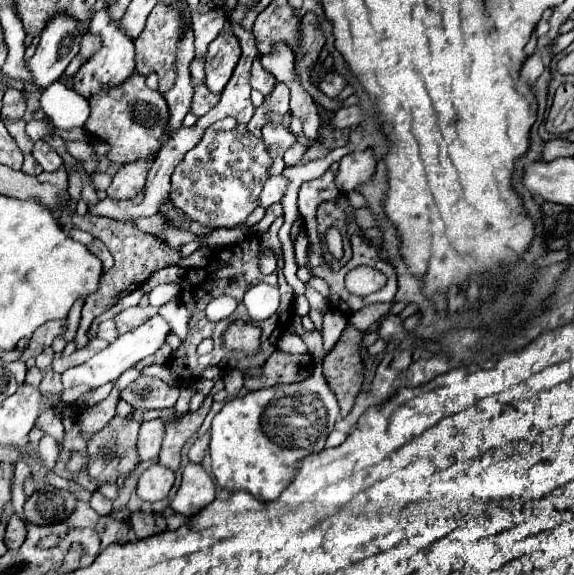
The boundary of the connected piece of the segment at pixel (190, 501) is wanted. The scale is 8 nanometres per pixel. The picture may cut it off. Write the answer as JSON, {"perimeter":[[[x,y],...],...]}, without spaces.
{"perimeter":[[[188,463],[182,473],[182,485],[176,497],[172,499],[170,507],[180,515],[192,517],[208,503],[212,503],[214,497],[216,497],[216,487],[212,477],[204,471],[202,465]]]}

